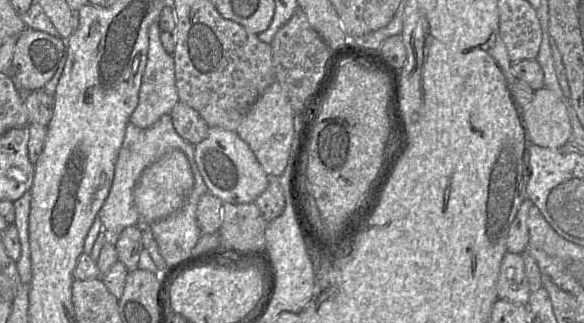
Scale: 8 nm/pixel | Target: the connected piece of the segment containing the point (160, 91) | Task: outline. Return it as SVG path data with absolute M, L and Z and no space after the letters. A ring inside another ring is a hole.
M159 20L150 25L148 36L147 63L139 90L139 101L136 109L130 116L130 122L143 129L151 127L162 115L170 114L173 107L179 102L174 57L163 47L160 38Z

